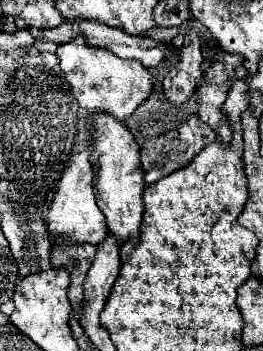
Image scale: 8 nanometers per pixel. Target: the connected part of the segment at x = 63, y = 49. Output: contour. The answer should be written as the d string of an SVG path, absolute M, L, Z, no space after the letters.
M82 34L66 44L60 44L56 56L60 60L62 74L68 80L74 98L88 112L110 112L114 118L124 120L148 98L154 88L152 76L140 60L124 60L108 48L90 46Z

